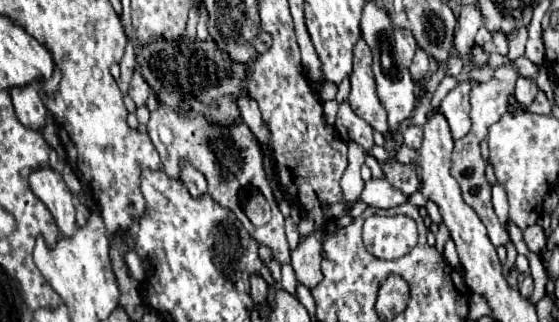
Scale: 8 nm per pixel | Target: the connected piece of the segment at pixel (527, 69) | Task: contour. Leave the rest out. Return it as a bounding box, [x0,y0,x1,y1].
[515,55,539,81]

